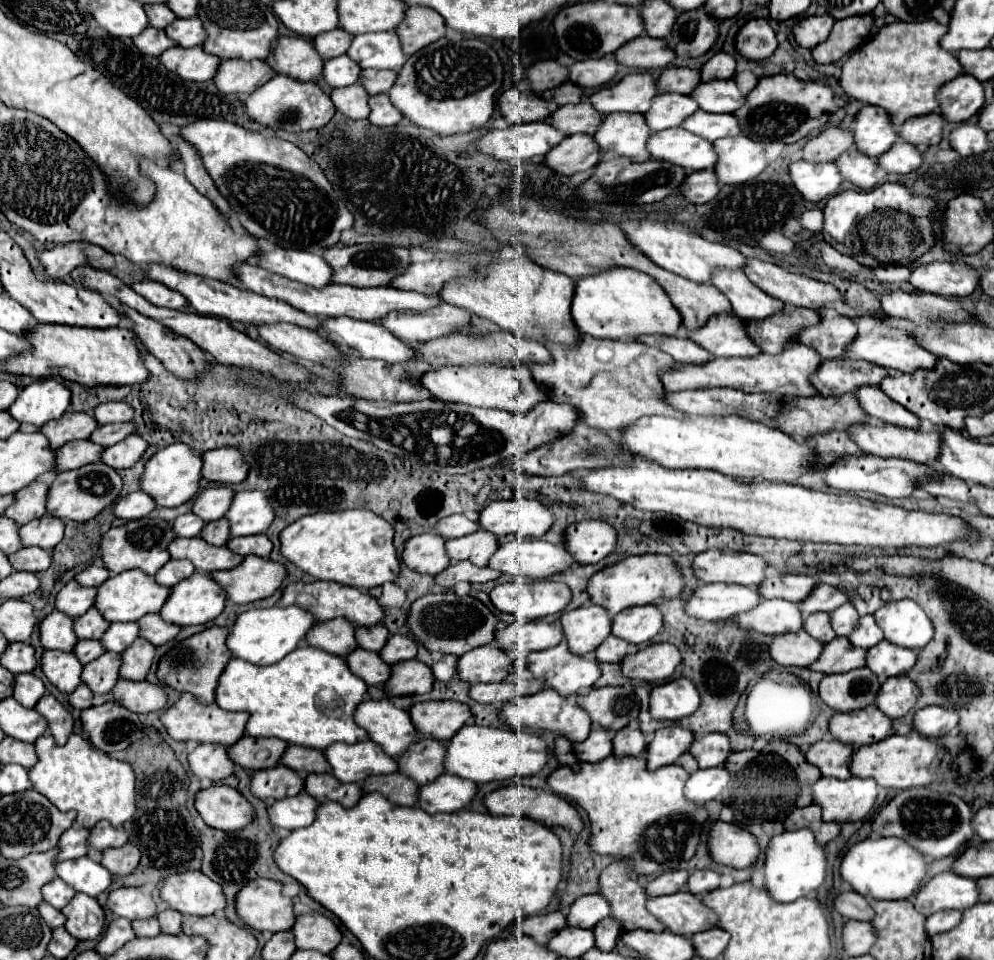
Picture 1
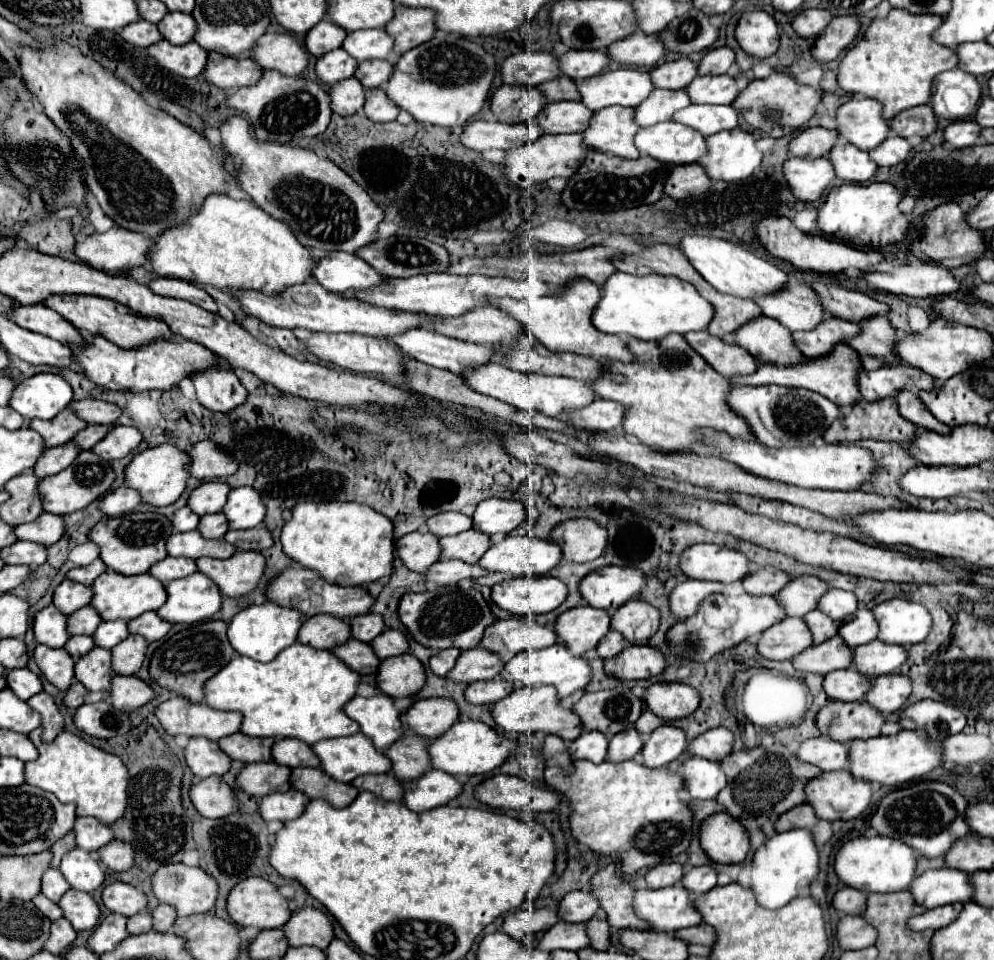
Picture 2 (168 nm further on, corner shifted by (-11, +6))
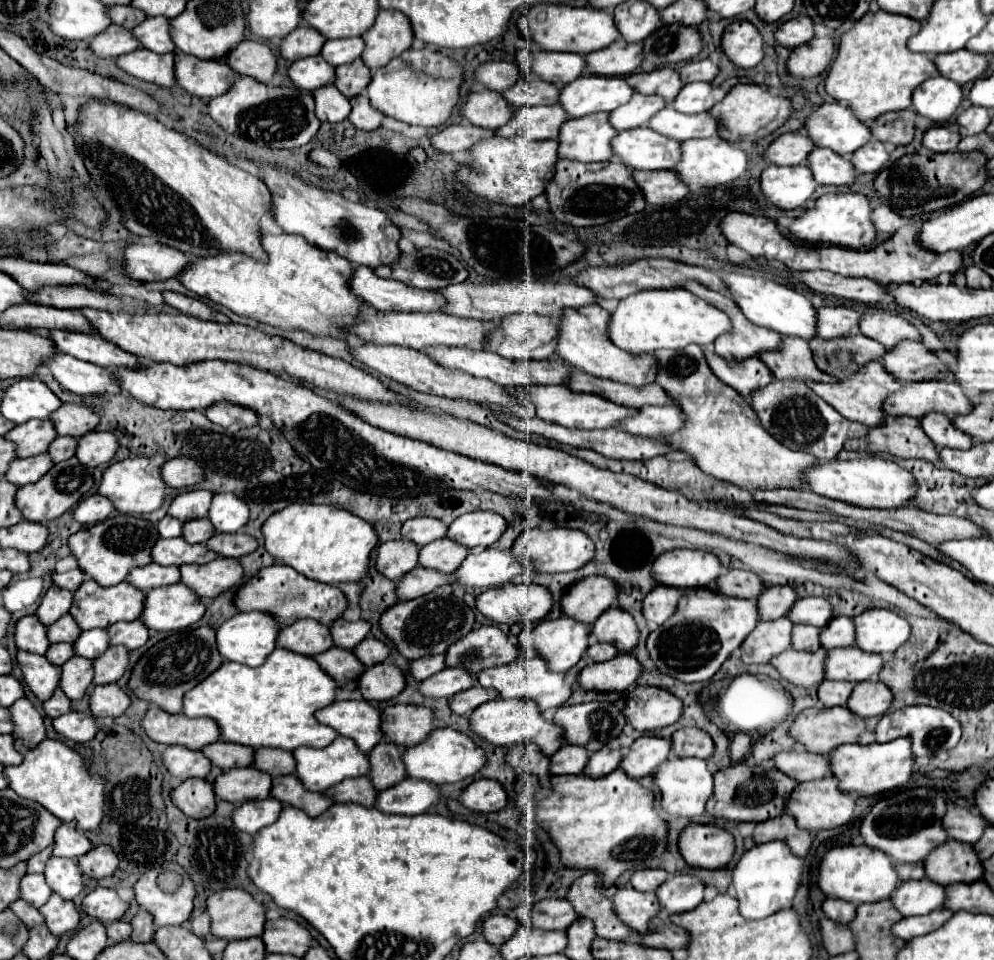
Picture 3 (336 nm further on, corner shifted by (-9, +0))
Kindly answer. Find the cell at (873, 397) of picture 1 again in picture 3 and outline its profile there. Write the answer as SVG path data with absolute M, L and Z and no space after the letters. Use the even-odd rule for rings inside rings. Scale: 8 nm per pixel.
M928 413L920 419L926 435L936 443L936 447L950 447L950 449L966 449L974 445L974 439L964 431L956 429L952 419L944 413Z

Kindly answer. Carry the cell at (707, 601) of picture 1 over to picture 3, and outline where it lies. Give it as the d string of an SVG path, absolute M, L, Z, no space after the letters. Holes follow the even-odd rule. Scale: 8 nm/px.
M656 585L654 591L650 591L650 595L646 595L646 599L642 599L644 619L648 623L662 625L676 611L676 605L678 605L680 597L682 597L680 589Z

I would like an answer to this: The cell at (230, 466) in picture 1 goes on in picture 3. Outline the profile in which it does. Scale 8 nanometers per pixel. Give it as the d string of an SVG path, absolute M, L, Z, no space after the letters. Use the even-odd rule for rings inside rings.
M176 457L176 459L168 459L162 469L160 469L162 481L168 487L192 487L196 483L200 483L204 479L204 469L188 457Z

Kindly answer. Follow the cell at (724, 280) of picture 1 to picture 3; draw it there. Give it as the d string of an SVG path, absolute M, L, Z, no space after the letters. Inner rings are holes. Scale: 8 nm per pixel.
M820 307L818 309L818 337L832 339L838 335L858 333L862 315L848 307Z

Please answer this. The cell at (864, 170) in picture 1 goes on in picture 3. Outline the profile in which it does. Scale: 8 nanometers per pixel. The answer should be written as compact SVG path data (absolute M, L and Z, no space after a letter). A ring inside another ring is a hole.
M814 149L806 159L818 185L850 185L856 171L848 157L842 157L830 149Z

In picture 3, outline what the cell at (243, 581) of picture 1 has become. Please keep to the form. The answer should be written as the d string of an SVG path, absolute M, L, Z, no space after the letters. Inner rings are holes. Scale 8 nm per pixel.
M218 557L204 565L180 565L180 581L200 599L214 599L218 593L234 589L242 579L242 565L236 559Z

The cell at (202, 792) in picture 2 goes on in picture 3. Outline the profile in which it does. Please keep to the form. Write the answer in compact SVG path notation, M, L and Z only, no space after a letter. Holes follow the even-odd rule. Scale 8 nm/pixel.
M186 779L176 789L170 791L172 803L188 817L202 819L214 813L216 797L212 785L204 779Z

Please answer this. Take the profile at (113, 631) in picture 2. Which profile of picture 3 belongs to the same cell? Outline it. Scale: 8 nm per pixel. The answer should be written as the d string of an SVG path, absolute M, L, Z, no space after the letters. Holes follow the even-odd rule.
M106 629L82 631L80 637L72 643L74 655L86 657L86 659L96 659L96 657L102 655L108 647L110 647L110 637L108 637Z

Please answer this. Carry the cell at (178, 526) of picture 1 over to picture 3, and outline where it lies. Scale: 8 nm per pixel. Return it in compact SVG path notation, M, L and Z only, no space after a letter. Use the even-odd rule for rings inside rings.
M166 515L166 517L160 519L160 523L158 523L158 533L160 533L160 537L164 537L164 539L168 539L168 537L180 537L180 535L182 535L182 521Z

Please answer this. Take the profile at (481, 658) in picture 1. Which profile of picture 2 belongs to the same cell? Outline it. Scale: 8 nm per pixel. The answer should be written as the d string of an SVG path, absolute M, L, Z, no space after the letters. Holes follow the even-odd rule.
M474 647L470 651L460 653L458 663L448 673L448 677L452 681L474 683L474 681L484 681L484 679L498 677L500 669L504 669L504 661L496 653L492 653L484 647Z

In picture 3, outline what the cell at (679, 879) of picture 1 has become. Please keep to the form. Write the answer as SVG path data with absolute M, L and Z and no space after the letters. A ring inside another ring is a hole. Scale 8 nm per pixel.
M642 869L642 871L634 871L634 875L630 877L630 885L638 891L656 891L658 885L662 885L666 881L668 873L662 869Z

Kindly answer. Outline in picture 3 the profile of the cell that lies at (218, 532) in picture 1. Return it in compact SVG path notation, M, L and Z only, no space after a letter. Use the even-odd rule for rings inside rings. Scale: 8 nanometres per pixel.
M206 517L186 521L182 527L182 537L188 543L206 543L212 535L214 535L214 527L212 527L210 519L206 519Z

